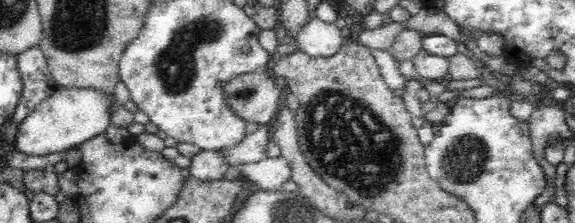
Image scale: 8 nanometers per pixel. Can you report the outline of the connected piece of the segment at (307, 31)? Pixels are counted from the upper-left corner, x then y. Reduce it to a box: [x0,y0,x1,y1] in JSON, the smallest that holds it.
[296,16,348,59]

